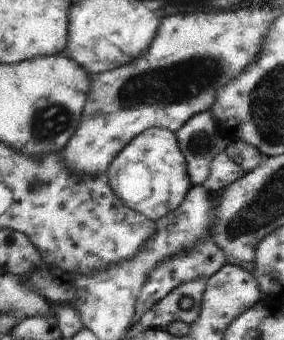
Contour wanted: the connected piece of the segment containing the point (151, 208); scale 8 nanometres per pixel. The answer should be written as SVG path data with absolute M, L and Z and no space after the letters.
M152 127L141 132L140 135L129 143L128 147L124 147L124 150L110 163L106 171L110 185L112 185L115 193L116 175L118 172L124 170L128 164L138 164L138 162L142 162L148 168L150 176L152 176L152 180L150 180L152 194L146 196L144 200L140 200L138 204L131 204L130 207L136 212L142 213L146 218L156 221L170 214L170 212L174 212L182 204L182 201L192 186L188 176L188 168L186 168L186 160L184 154L180 152L176 134L168 129Z

